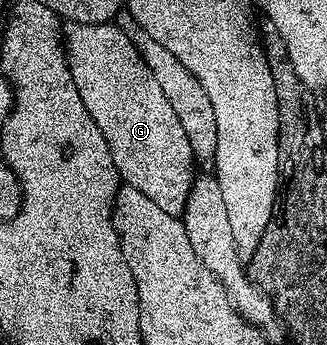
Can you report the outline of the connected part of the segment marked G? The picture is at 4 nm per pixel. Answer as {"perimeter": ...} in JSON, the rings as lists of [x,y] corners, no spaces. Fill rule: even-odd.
{"perimeter":[[[66,22],[63,27],[63,42],[75,89],[79,89],[79,97],[83,97],[87,113],[91,113],[91,121],[99,125],[99,131],[107,141],[107,147],[111,149],[111,157],[120,180],[126,186],[146,194],[159,209],[180,218],[195,180],[195,160],[187,133],[184,132],[183,125],[179,125],[179,117],[175,117],[171,110],[159,81],[155,81],[155,73],[147,69],[143,57],[137,52],[127,33],[117,27],[116,22]]]}

